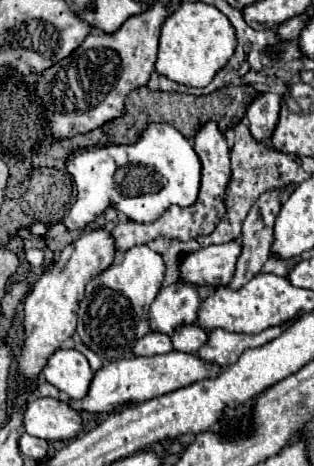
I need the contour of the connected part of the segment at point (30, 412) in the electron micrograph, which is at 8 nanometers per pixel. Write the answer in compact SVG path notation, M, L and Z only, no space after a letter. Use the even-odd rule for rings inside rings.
M32 398L24 408L24 430L42 440L68 440L82 430L82 420L66 402L54 398Z

